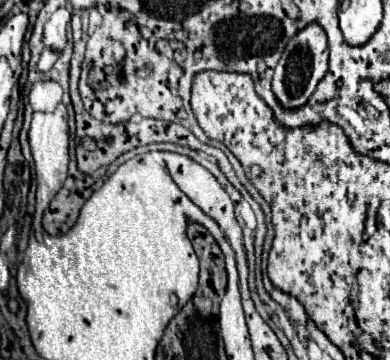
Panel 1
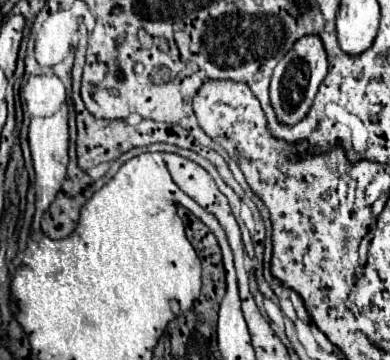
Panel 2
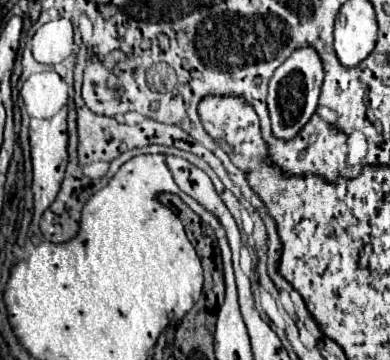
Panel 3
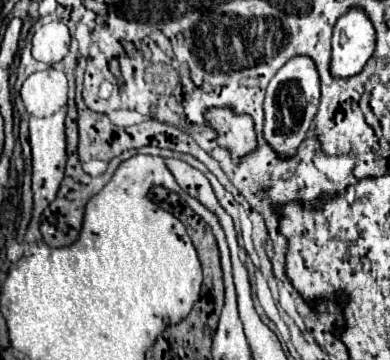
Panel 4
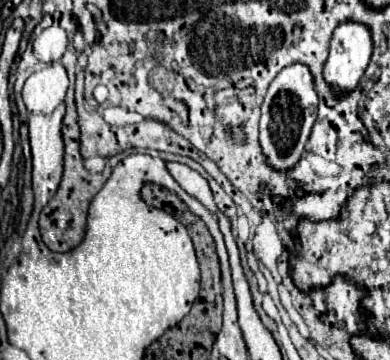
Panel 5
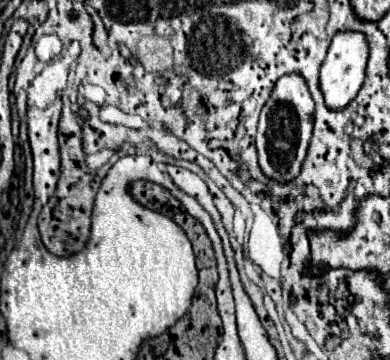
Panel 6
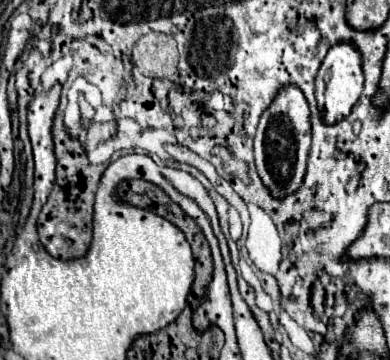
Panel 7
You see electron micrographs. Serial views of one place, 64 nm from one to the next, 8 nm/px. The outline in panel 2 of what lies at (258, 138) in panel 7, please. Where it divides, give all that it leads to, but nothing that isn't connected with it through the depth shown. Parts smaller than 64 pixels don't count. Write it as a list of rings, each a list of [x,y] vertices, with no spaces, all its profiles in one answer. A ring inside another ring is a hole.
[[[308,34],[296,40],[296,44],[286,52],[286,56],[274,68],[274,76],[270,82],[270,102],[276,110],[278,120],[286,124],[294,124],[302,120],[308,108],[312,106],[318,86],[322,84],[326,74],[328,74],[328,58],[326,58],[324,42],[320,40],[320,36]]]

